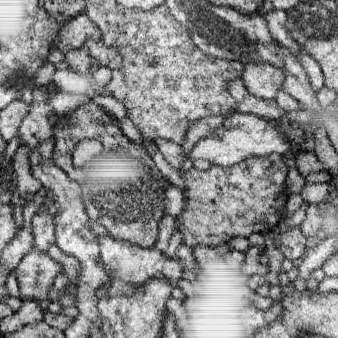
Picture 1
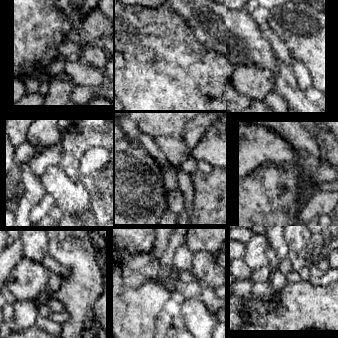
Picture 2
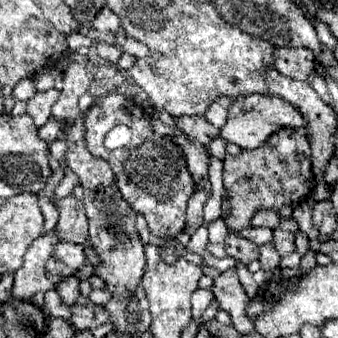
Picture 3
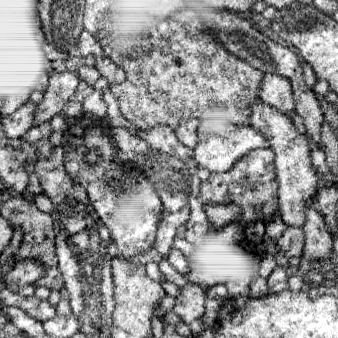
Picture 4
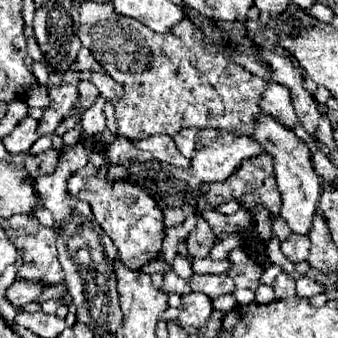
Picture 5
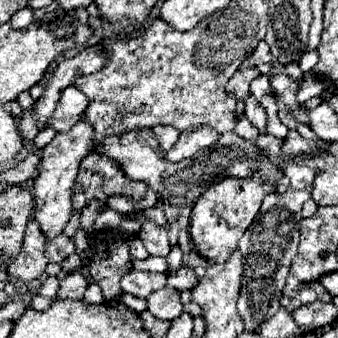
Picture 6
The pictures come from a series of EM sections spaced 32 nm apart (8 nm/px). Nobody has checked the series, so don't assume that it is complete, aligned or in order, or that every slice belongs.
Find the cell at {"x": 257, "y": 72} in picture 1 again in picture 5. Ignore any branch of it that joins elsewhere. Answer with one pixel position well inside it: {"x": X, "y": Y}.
{"x": 277, "y": 102}

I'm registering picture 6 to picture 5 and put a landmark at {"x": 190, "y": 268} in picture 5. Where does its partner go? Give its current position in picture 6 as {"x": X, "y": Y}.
{"x": 165, "y": 265}

